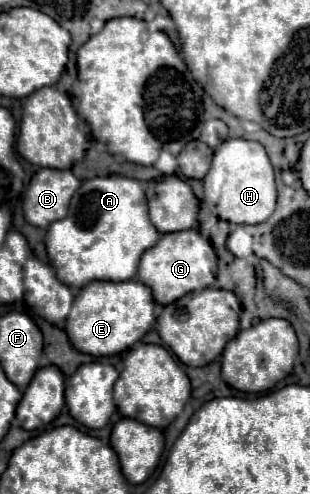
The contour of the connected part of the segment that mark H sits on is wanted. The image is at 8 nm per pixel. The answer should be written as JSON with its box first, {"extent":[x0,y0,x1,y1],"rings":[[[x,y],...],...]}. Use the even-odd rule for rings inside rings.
{"extent":[204,139,276,225],"rings":[[[226,139],[226,143],[214,151],[210,173],[204,177],[204,199],[224,221],[248,225],[264,223],[276,207],[274,169],[266,149],[258,141]]]}

